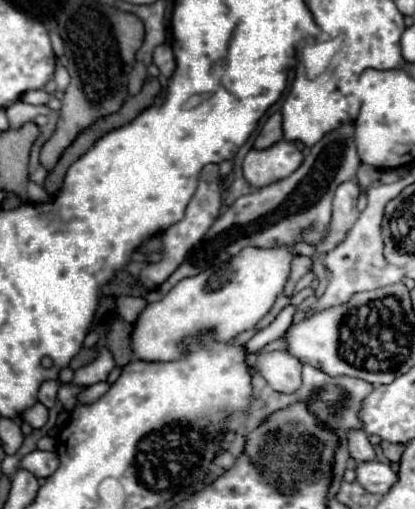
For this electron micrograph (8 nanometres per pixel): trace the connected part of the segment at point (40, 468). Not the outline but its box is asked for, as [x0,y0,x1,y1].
[20,451,60,477]

